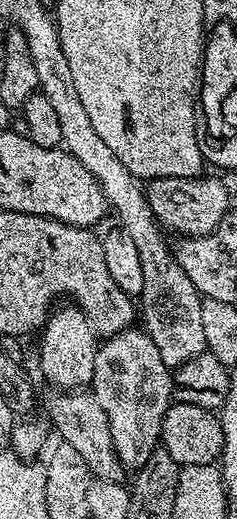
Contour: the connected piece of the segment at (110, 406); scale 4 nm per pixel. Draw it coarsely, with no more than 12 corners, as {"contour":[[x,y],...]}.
{"contour":[[131,327],[98,347],[91,391],[117,455],[147,462],[173,378]]}

